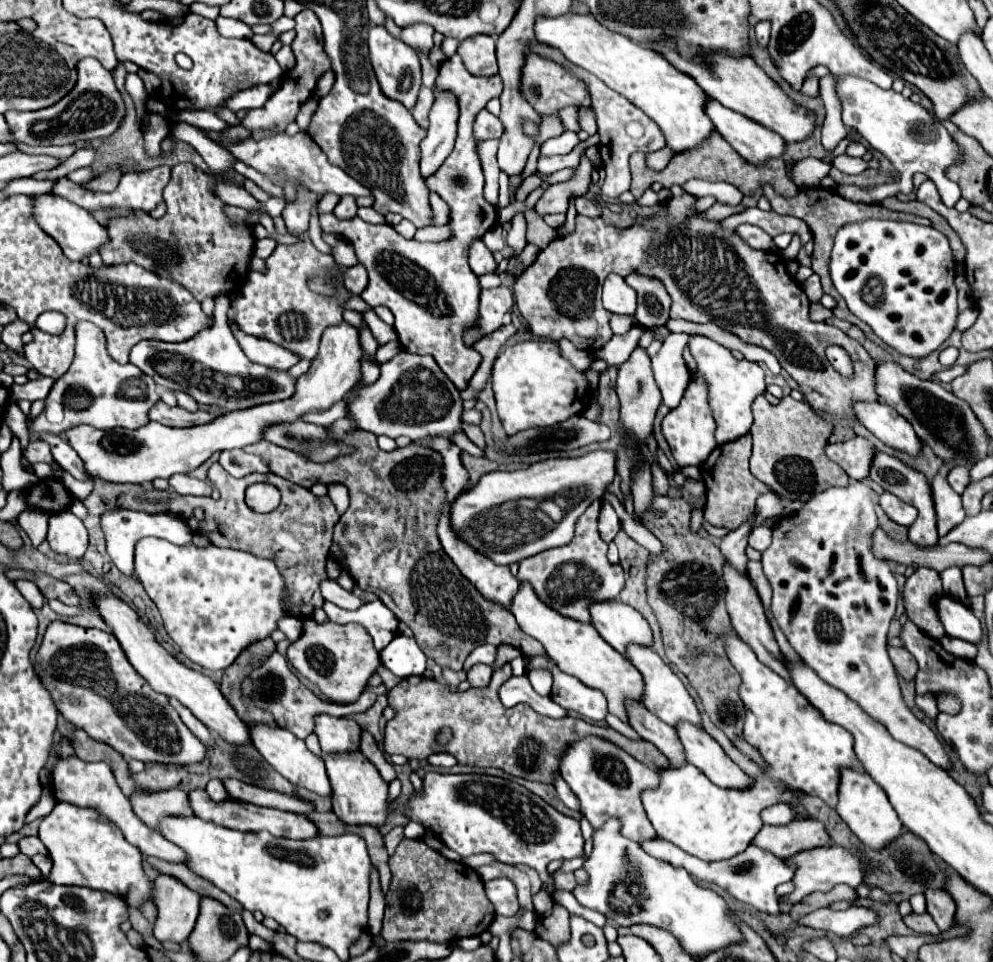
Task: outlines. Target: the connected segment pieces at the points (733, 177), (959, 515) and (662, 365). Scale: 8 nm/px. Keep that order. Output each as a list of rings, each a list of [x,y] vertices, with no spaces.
[[[713,132],[713,136],[709,136],[709,138],[705,138],[699,146],[675,154],[673,160],[669,162],[669,166],[663,168],[663,170],[651,170],[645,164],[645,154],[635,152],[631,156],[631,176],[633,176],[633,180],[631,180],[631,194],[635,198],[641,198],[641,194],[653,182],[661,182],[665,188],[671,188],[673,184],[683,184],[685,180],[691,180],[691,178],[703,178],[703,180],[709,180],[709,182],[729,182],[729,184],[737,186],[743,194],[751,194],[759,186],[763,186],[767,182],[771,182],[775,186],[775,190],[781,192],[783,196],[797,194],[795,184],[785,174],[783,158],[769,158],[763,164],[749,164],[745,158],[739,156],[739,152],[729,142],[725,142],[721,136],[717,136],[717,132]]]
[[[943,463],[933,480],[933,496],[937,510],[937,532],[939,537],[945,536],[966,517],[961,496],[949,486],[947,474],[956,466],[955,463]]]
[[[669,334],[661,346],[661,350],[651,358],[651,366],[655,372],[655,382],[661,390],[663,404],[667,408],[677,408],[687,386],[693,376],[683,360],[683,348],[687,344],[687,334]]]

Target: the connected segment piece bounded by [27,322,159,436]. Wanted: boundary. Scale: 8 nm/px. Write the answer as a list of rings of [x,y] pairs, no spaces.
[[[77,322],[75,326],[75,360],[71,368],[55,380],[49,396],[45,398],[45,410],[29,422],[29,432],[39,436],[41,432],[63,434],[77,424],[91,424],[95,428],[141,428],[149,422],[149,410],[159,400],[157,384],[149,380],[133,364],[119,364],[107,352],[107,340],[101,328],[91,322]]]

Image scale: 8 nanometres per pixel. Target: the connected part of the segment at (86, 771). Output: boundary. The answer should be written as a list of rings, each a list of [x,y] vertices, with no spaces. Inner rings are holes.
[[[77,756],[57,758],[57,762],[51,768],[51,790],[59,802],[71,802],[81,808],[97,808],[103,816],[113,820],[121,828],[123,836],[131,844],[135,844],[143,854],[157,856],[169,862],[185,862],[185,852],[181,852],[175,844],[169,844],[169,840],[165,840],[157,830],[149,828],[145,822],[141,822],[135,816],[129,798],[125,798],[125,794],[115,782],[111,768],[105,762],[83,762]]]

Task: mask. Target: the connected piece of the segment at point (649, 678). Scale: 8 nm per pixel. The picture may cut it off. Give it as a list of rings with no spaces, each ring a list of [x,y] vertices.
[[[627,644],[627,658],[631,660],[631,664],[641,672],[643,676],[643,698],[641,704],[645,704],[645,708],[649,708],[649,712],[653,712],[655,716],[659,716],[661,720],[665,720],[667,724],[677,724],[677,720],[689,720],[693,724],[697,724],[701,728],[701,718],[697,712],[697,706],[693,702],[693,698],[689,696],[689,692],[685,690],[683,682],[673,674],[673,670],[653,652],[653,648],[649,646],[639,646],[639,644]]]

